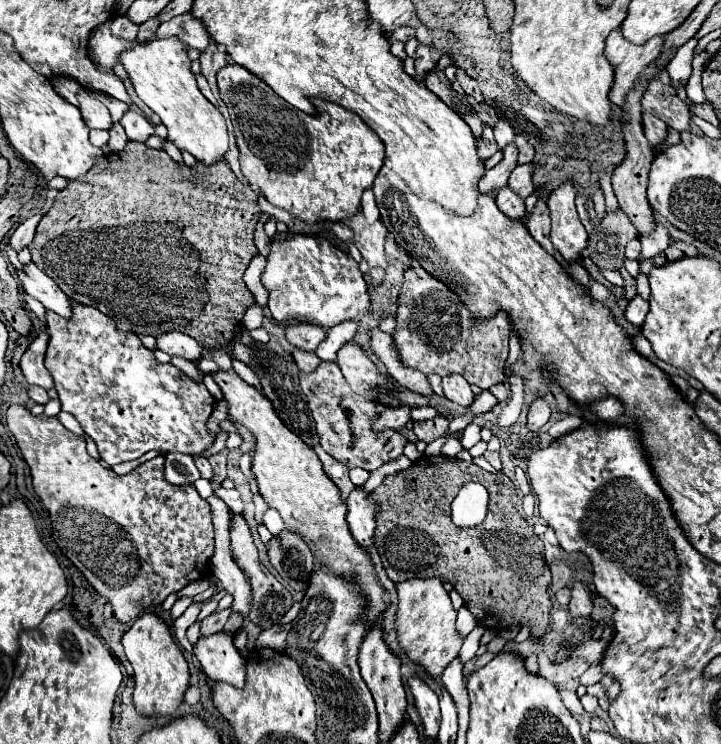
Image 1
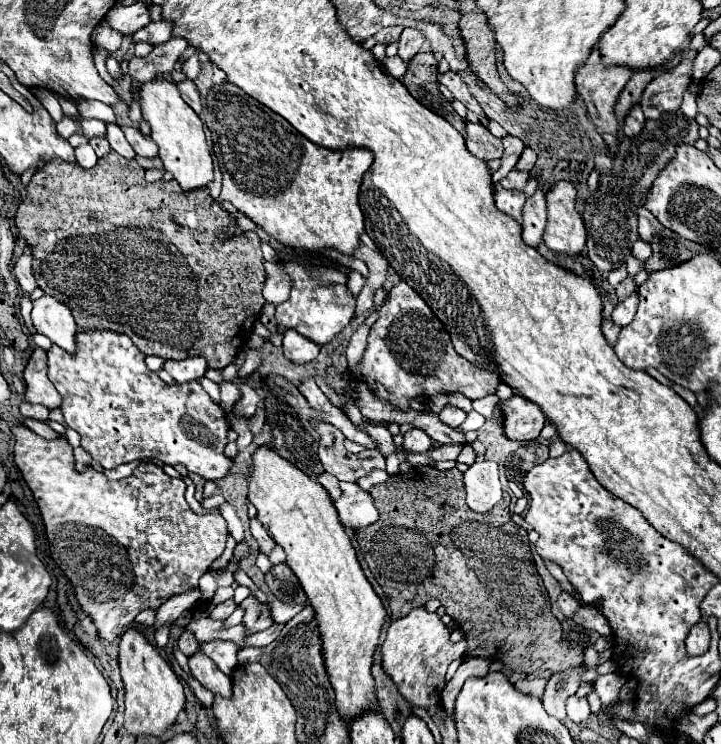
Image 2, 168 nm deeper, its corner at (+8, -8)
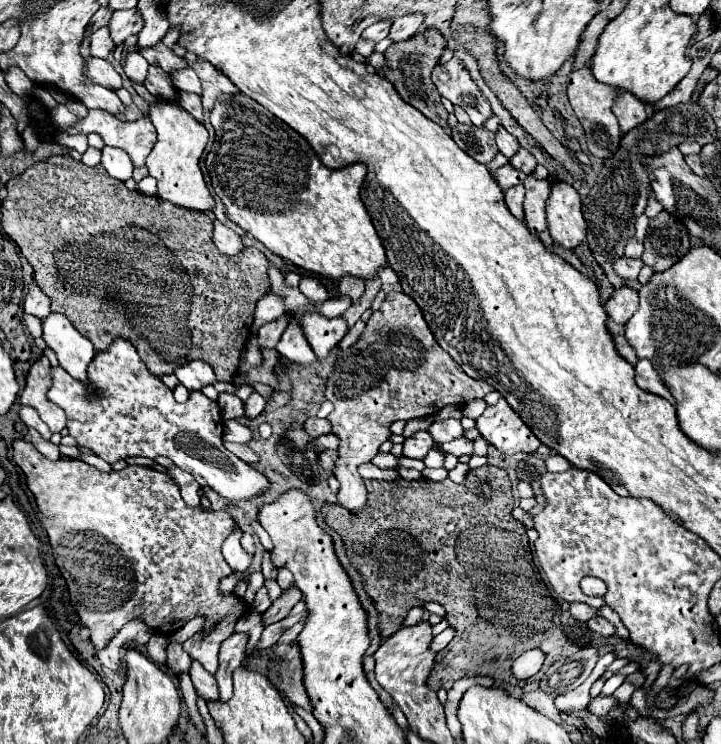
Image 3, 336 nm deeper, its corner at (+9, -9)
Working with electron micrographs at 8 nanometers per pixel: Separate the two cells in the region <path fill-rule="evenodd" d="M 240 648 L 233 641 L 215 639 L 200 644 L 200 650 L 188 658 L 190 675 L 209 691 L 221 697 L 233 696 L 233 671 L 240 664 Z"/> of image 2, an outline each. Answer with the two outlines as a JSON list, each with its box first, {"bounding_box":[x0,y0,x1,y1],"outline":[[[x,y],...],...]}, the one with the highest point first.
[{"bounding_box":[200,639,240,677],"outline":[[[215,639],[200,644],[200,650],[212,659],[217,664],[217,667],[229,677],[232,677],[233,671],[240,664],[238,660],[240,648],[233,641]]]},{"bounding_box":[188,650,233,698],"outline":[[[201,650],[188,658],[190,675],[209,691],[221,697],[231,698],[233,696],[232,677],[225,675],[217,664],[212,661]]]}]

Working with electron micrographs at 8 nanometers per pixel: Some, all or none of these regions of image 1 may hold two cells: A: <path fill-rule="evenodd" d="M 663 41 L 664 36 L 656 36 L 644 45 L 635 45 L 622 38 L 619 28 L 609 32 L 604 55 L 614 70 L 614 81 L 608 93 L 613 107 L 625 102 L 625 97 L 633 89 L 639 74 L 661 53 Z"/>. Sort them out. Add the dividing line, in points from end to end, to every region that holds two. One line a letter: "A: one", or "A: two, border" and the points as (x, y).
A: one

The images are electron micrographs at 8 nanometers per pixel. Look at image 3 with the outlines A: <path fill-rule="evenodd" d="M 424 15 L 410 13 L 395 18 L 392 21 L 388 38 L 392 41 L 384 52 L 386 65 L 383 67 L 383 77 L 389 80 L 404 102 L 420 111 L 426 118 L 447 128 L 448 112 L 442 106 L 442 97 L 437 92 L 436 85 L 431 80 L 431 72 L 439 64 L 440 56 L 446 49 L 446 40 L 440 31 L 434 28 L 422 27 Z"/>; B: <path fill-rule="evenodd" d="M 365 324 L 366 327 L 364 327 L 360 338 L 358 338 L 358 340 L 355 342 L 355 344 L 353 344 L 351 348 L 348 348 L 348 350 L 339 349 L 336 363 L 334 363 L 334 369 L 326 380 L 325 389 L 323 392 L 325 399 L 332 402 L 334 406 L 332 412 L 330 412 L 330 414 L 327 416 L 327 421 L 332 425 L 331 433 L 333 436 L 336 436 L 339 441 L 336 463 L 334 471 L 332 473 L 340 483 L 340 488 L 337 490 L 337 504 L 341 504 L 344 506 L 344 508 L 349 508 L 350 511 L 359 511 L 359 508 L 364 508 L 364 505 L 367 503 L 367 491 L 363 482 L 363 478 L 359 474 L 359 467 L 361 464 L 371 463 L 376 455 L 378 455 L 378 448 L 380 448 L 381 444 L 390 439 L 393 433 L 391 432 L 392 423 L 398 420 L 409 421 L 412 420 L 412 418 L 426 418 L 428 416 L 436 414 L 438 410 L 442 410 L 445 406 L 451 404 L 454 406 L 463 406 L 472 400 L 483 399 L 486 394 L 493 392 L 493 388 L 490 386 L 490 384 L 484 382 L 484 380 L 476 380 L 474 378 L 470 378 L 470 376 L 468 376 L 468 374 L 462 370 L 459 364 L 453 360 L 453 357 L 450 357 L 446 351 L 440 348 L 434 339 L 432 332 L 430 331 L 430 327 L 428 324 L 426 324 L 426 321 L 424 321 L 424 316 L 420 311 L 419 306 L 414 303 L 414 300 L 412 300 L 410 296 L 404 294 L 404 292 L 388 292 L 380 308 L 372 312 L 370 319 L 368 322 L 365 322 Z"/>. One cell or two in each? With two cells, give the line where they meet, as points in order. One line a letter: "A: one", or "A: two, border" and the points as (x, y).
A: two, border (422, 27), (410, 38), (392, 42)
B: one

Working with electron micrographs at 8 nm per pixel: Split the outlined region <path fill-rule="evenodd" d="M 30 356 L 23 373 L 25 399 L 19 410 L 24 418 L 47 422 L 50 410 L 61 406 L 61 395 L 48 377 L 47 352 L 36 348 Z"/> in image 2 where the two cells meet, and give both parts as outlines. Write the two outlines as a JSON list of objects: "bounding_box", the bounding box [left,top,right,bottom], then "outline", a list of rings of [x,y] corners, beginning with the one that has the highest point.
[{"bounding_box":[23,348,62,410],"outline":[[[36,348],[30,356],[23,373],[26,384],[24,400],[50,410],[58,408],[62,399],[48,377],[47,352]]]},{"bounding_box":[19,400,50,422],"outline":[[[23,400],[19,410],[24,418],[37,419],[37,421],[41,422],[47,422],[49,420],[50,409],[44,407],[44,405],[29,403]]]}]

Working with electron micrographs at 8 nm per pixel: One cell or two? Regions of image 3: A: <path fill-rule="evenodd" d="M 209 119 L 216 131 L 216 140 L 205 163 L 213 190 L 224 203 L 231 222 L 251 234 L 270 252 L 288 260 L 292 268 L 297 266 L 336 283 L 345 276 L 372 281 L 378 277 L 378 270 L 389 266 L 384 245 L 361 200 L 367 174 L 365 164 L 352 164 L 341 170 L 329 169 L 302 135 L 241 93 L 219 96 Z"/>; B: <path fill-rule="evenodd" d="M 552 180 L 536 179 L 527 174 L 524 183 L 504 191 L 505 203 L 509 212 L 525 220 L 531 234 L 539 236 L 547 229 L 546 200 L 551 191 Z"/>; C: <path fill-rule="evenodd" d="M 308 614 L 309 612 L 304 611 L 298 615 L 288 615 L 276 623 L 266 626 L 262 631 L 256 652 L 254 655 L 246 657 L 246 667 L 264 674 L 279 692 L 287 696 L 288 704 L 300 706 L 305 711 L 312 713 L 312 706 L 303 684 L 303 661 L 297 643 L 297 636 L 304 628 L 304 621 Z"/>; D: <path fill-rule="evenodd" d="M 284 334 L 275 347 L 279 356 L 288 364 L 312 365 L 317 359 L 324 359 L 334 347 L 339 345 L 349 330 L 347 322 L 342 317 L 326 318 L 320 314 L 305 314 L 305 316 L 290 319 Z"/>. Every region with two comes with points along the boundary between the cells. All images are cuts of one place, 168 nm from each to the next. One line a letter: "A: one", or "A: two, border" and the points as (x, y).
A: one
B: two, border (523, 184), (524, 197), (522, 207), (525, 219)
C: two, border (303, 622), (298, 621), (292, 625), (269, 647), (257, 649)
D: two, border (296, 319), (299, 321), (309, 346), (317, 358)

